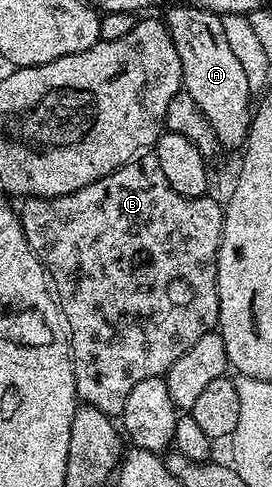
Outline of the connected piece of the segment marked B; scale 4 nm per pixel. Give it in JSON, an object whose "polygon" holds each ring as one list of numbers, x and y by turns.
{"polygon":[[143,154,129,160,112,174,76,190,72,194,53,196,47,200,26,198,20,204,22,229,28,238,28,246,38,257,45,268,53,295,62,313,65,327,68,329,70,341,70,361,74,363,74,385,78,391,78,400,83,405,93,406,111,418,121,417,128,401,128,394,138,382,146,378,165,377,166,372,188,350,188,346,196,346,204,334,215,331,218,326,218,247,222,241,222,218,224,208,212,198,213,195,181,196,168,186,168,178,164,178,164,170,160,170,160,162,152,154]]}

